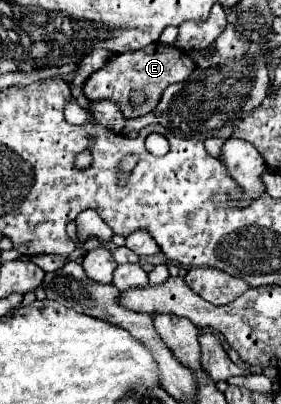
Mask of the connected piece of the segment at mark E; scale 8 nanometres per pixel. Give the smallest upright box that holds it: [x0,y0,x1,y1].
[83,42,195,118]

